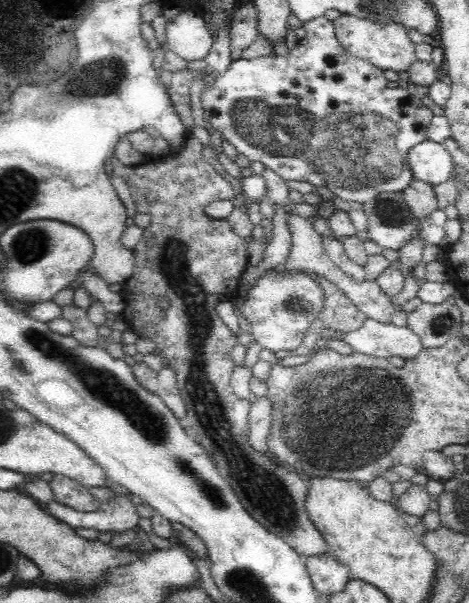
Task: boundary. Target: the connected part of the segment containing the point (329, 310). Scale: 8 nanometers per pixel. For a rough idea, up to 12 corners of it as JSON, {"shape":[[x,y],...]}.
{"shape":[[315,274],[326,304],[290,356],[310,355],[322,330],[350,332],[367,319],[342,290]]}

